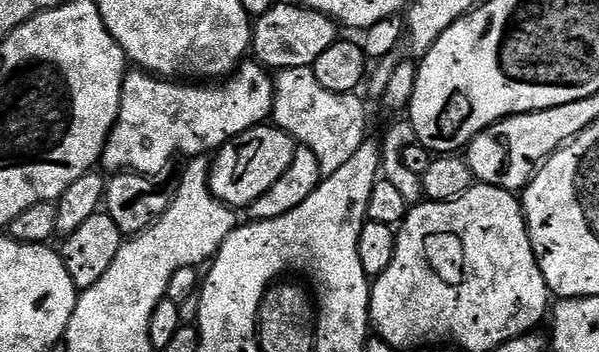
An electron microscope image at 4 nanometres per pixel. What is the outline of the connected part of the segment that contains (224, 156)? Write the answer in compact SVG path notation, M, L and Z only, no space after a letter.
M260 125L241 133L219 148L211 168L211 192L227 207L232 209L250 208L257 197L269 193L281 177L293 165L297 142L293 136L274 125Z

